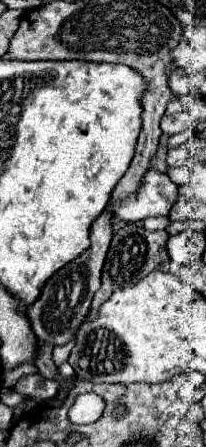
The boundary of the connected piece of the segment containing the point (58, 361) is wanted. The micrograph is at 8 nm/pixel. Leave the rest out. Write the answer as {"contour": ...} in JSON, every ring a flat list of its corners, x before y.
{"contour":[[71,340,65,345,55,346,53,348,52,360,57,367,68,360,73,346,75,346,75,341]]}

